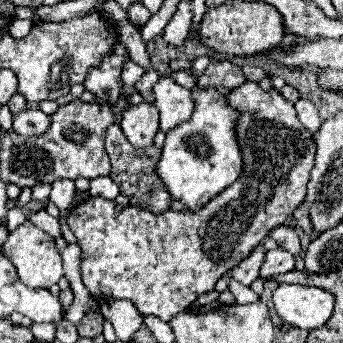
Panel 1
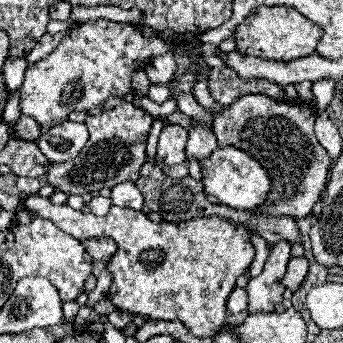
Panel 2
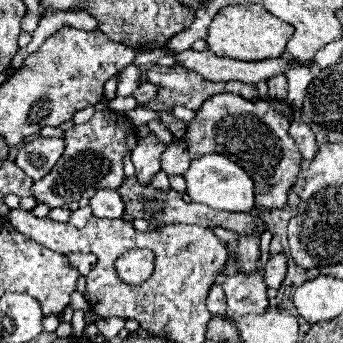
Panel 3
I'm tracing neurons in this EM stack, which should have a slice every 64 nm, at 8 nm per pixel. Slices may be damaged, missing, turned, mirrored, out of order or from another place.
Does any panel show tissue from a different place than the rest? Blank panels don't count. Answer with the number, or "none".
none

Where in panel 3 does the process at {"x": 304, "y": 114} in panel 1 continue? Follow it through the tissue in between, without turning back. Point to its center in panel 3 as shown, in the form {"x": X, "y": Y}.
{"x": 300, "y": 132}

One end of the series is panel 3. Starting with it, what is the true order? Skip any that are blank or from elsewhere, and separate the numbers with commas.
3, 2, 1

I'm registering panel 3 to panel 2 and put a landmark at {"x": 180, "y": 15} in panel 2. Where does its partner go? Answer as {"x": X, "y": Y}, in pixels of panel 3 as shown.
{"x": 146, "y": 20}

